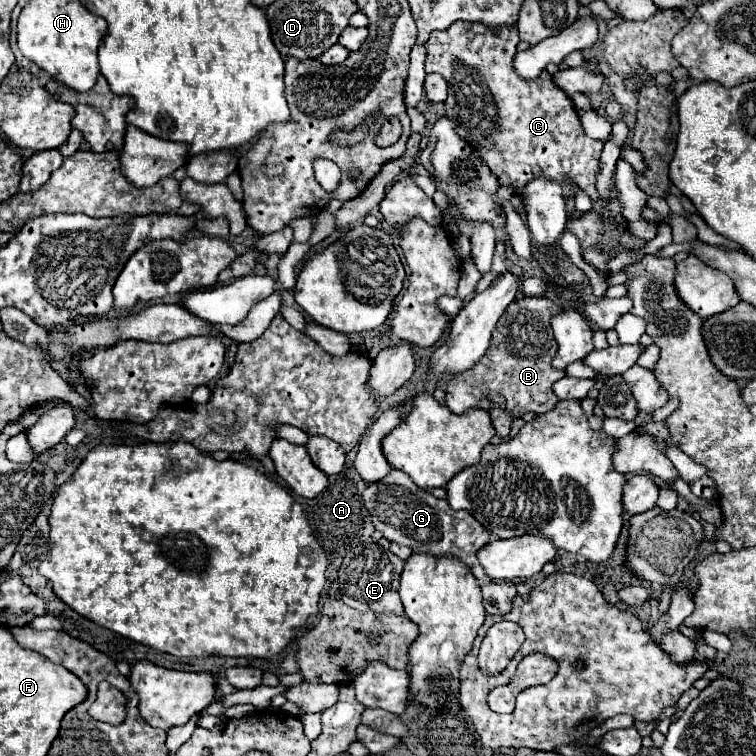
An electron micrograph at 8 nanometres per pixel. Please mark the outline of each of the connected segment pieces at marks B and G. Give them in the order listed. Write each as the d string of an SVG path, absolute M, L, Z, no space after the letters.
M518 297L514 299L514 303L510 303L504 311L504 315L500 317L500 321L494 327L494 335L490 339L490 347L486 351L486 355L472 367L472 371L466 371L466 375L454 375L454 379L448 381L446 387L446 405L450 411L454 413L464 413L470 407L478 407L480 399L488 399L486 391L496 391L506 399L506 409L500 409L498 405L492 405L490 417L494 421L496 433L500 437L506 437L510 433L510 423L514 417L520 417L522 413L546 413L550 411L556 403L558 397L552 391L552 383L556 383L558 379L562 379L566 375L564 369L554 369L552 367L552 359L556 355L556 339L552 335L552 327L550 327L550 319L560 311L562 307L548 299L548 297Z
M392 469L390 475L382 481L368 485L362 499L374 521L374 527L388 541L406 545L414 553L432 553L436 557L454 555L466 563L480 581L492 581L476 557L476 553L488 543L488 531L468 511L452 511L446 499L432 497L428 491L420 489L406 473L396 469Z

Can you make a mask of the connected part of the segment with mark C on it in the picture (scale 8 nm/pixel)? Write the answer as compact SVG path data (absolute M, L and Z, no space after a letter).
M456 21L446 31L434 31L430 35L426 43L426 73L440 73L446 79L448 89L456 95L460 93L460 105L446 107L446 115L456 123L456 131L462 139L472 141L476 147L482 147L482 159L488 163L492 173L498 175L500 185L514 185L514 195L518 195L522 185L538 175L550 177L554 181L562 181L566 177L582 191L586 191L592 201L596 201L598 191L594 179L600 169L600 153L604 149L604 141L590 139L584 133L572 99L554 83L548 71L532 81L516 75L514 55L518 41L518 29L510 25L490 29L482 23Z

